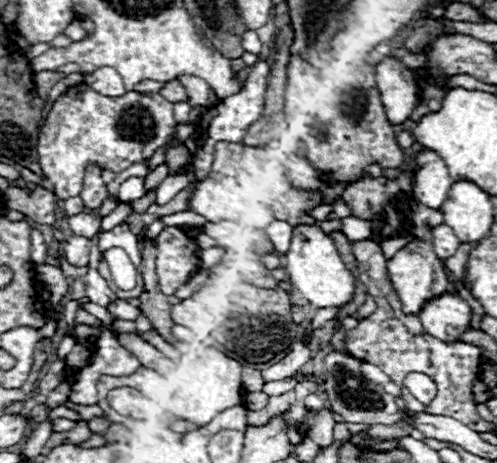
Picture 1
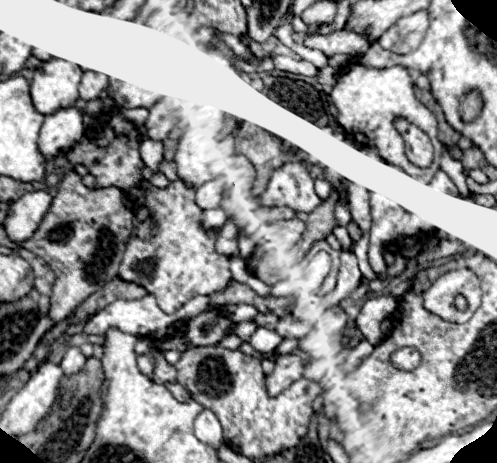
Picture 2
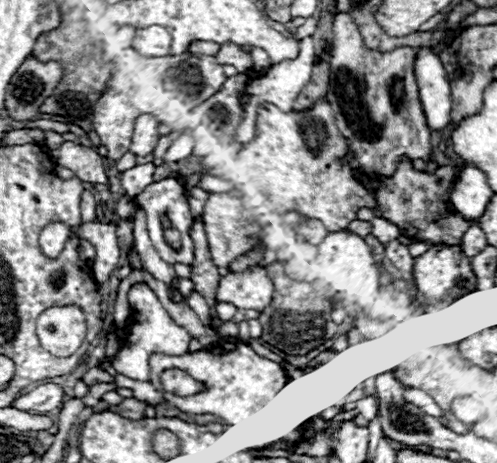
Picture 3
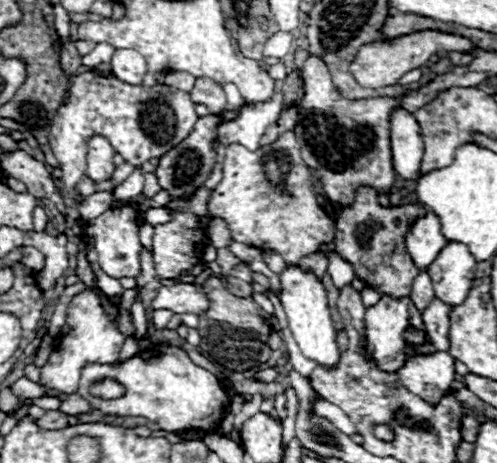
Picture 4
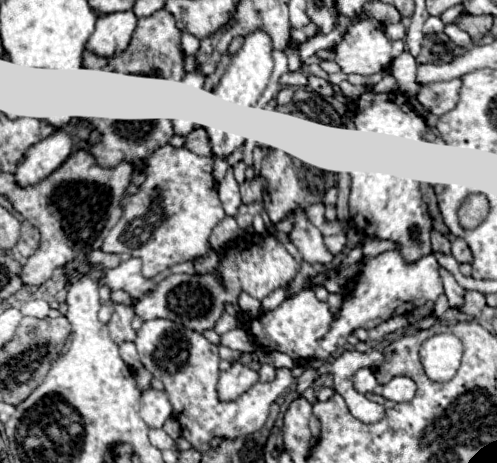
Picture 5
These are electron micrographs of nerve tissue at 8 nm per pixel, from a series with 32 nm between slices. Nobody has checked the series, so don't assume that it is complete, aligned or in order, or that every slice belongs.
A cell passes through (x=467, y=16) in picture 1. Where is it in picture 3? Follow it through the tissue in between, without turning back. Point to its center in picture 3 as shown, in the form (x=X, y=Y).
(x=487, y=0)

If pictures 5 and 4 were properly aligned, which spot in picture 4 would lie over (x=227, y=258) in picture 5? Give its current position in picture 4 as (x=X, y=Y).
(x=199, y=222)

